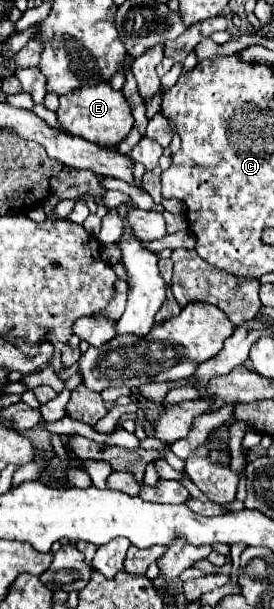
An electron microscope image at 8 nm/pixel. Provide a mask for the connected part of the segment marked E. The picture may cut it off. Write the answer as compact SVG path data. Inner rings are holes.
M107 82L63 94L57 116L65 132L99 144L119 144L131 132L135 122L131 116L131 106L127 104L123 92L113 90Z

